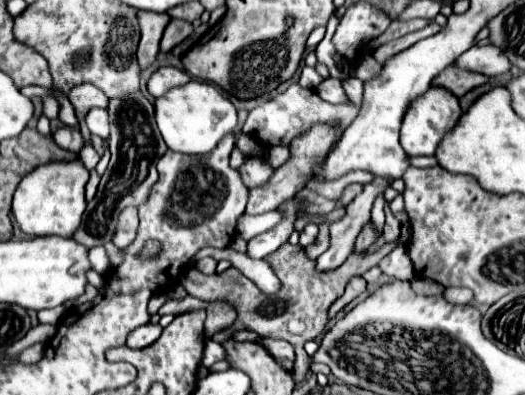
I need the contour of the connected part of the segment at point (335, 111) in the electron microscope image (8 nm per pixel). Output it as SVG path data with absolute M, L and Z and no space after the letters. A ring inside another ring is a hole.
M361 54L353 64L351 64L351 76L349 80L343 82L347 96L351 98L351 104L339 104L333 106L325 100L319 98L319 94L315 90L309 88L301 88L299 84L291 84L285 92L277 94L275 98L259 104L257 108L253 108L247 116L247 122L243 126L243 132L257 138L259 142L267 142L269 146L291 146L291 138L297 138L299 134L305 134L305 130L309 130L315 124L329 124L335 128L337 136L335 142L331 144L331 150L337 146L337 140L343 136L343 130L355 120L355 114L359 112L359 104L361 104L361 96L363 96L363 82L361 80L369 80L375 76L375 72L379 72L379 62L373 60L373 56Z

